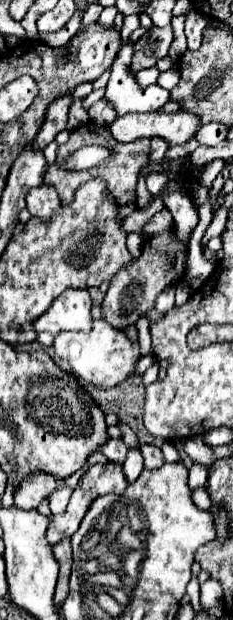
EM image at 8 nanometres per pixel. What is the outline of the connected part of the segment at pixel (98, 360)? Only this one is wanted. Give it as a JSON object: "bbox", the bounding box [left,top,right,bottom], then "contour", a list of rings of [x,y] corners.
{"bbox":[53,320,141,388],"contour":[[[93,320],[91,332],[59,332],[53,340],[53,352],[61,360],[69,362],[75,378],[101,388],[111,388],[125,382],[125,378],[133,374],[135,362],[141,358],[139,346],[133,344],[125,332],[115,330],[105,320]]]}

